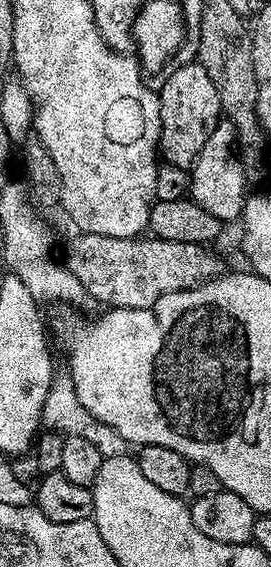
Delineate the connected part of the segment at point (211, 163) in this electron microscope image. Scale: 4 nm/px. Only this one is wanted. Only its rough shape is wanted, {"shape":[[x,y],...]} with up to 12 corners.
{"shape":[[219,119],[189,173],[189,199],[241,217],[248,183],[232,122]]}

